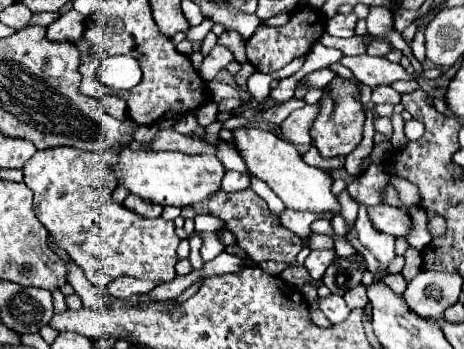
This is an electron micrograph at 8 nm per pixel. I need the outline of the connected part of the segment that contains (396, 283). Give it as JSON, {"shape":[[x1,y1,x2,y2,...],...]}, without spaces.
{"shape":[[397,273,395,275,391,274,391,276,385,277,384,281,389,285,389,287,391,287,391,289,393,289,393,291,395,291,395,293,399,295,402,294,407,287,407,282,401,273]]}

